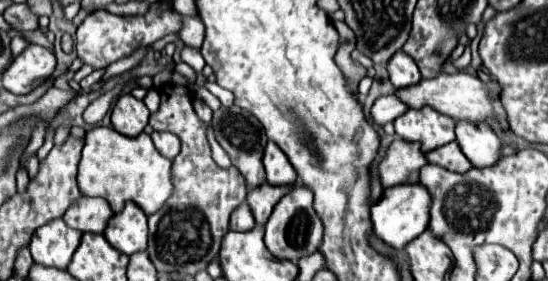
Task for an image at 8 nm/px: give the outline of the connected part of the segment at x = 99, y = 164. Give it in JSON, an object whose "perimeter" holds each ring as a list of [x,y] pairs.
{"perimeter":[[[96,126],[84,136],[82,160],[78,166],[78,188],[86,196],[100,196],[108,200],[112,212],[120,212],[124,202],[132,200],[150,216],[162,208],[172,192],[170,166],[172,162],[160,156],[146,132],[138,134],[136,138],[128,138],[118,134],[114,128]]]}

